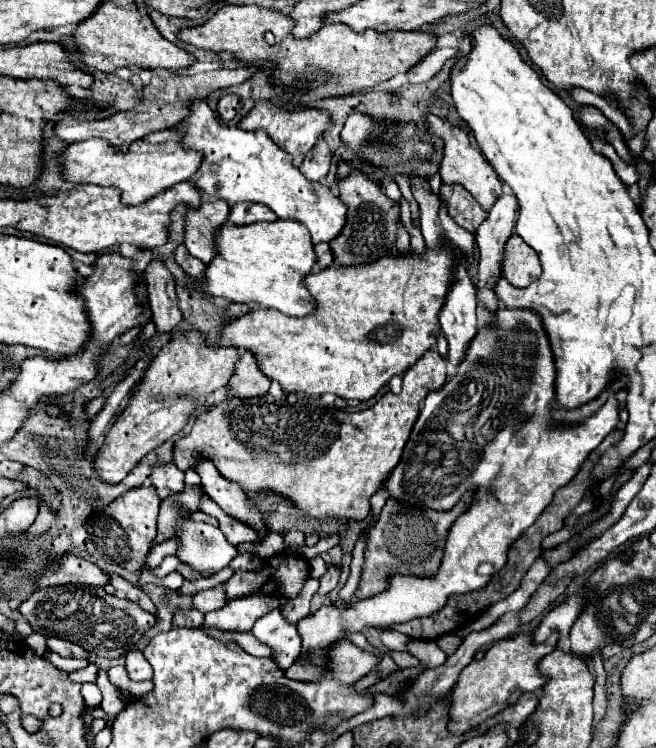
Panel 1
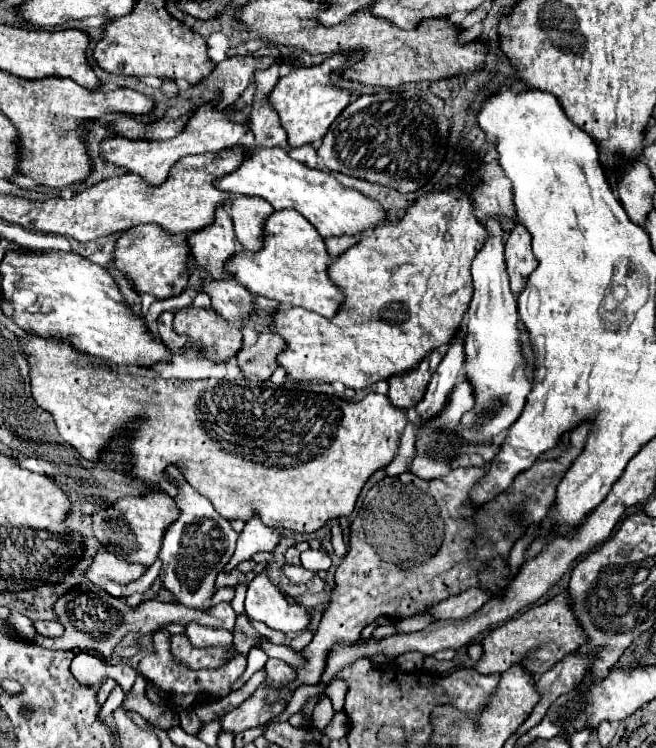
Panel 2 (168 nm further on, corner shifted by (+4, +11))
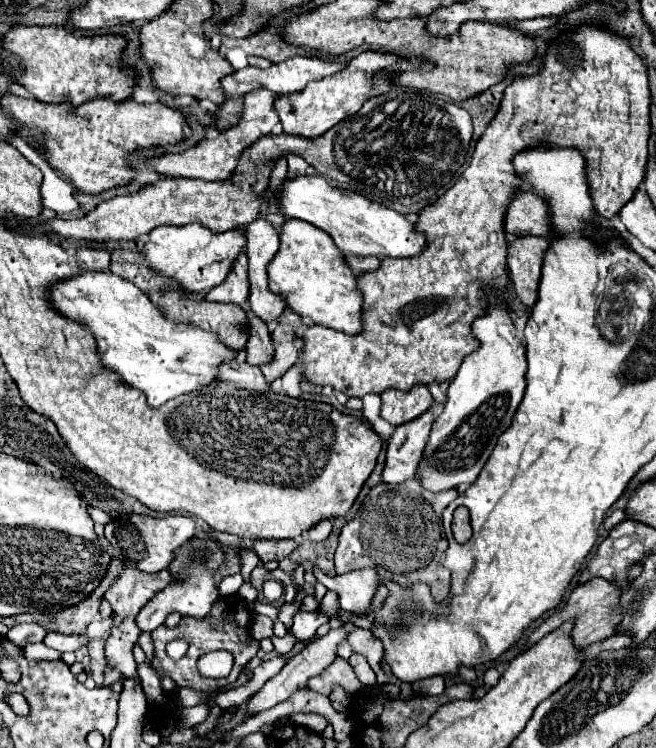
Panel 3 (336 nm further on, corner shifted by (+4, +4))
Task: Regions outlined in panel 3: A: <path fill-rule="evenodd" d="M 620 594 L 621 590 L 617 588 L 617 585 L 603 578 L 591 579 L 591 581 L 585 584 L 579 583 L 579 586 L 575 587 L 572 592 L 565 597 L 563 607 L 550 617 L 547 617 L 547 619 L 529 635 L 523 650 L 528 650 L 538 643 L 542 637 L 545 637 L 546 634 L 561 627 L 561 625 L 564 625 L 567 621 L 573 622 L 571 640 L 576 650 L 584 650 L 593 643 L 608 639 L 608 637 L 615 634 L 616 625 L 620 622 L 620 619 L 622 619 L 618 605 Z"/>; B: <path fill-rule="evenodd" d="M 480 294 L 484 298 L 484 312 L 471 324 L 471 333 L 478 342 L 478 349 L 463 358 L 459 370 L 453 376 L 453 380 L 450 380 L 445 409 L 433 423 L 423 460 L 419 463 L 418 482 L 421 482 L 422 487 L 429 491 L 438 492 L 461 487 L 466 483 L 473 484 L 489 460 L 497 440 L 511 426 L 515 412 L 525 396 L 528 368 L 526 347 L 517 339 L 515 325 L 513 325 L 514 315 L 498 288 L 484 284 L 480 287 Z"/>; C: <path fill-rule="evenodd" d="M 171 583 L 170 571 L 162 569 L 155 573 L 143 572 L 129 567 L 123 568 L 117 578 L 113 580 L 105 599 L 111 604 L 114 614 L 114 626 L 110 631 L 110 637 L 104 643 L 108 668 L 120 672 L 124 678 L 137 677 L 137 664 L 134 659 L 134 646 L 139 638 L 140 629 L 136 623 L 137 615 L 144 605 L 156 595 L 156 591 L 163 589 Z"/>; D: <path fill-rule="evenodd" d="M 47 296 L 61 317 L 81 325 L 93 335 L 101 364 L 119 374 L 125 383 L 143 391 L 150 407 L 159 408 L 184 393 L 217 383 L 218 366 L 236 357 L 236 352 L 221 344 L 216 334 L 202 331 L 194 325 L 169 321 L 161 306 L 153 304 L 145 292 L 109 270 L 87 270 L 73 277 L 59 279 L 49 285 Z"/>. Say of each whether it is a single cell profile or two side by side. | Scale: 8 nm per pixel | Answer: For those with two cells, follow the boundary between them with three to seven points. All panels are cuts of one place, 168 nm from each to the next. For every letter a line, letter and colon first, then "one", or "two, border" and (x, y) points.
A: one
B: one
C: one
D: one

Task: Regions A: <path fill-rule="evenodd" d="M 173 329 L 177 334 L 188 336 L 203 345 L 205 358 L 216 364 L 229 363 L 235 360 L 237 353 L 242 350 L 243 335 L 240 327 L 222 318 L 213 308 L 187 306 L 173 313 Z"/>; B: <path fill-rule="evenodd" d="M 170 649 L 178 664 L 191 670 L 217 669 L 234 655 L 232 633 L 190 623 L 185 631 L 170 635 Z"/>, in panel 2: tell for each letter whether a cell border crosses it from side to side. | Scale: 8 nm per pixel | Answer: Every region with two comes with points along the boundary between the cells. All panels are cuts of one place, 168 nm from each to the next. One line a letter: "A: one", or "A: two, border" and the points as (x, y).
A: one
B: two, border (185, 631), (188, 640), (196, 647), (207, 647), (213, 644), (232, 647)

